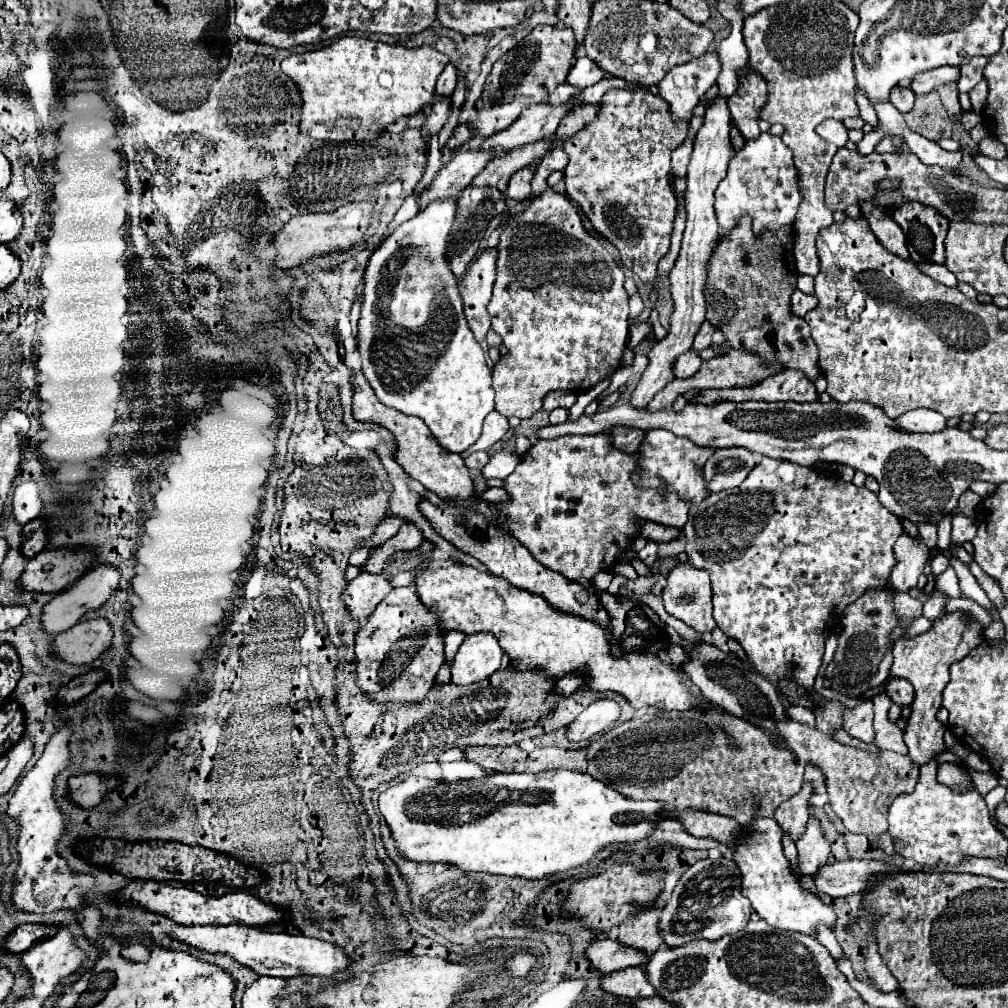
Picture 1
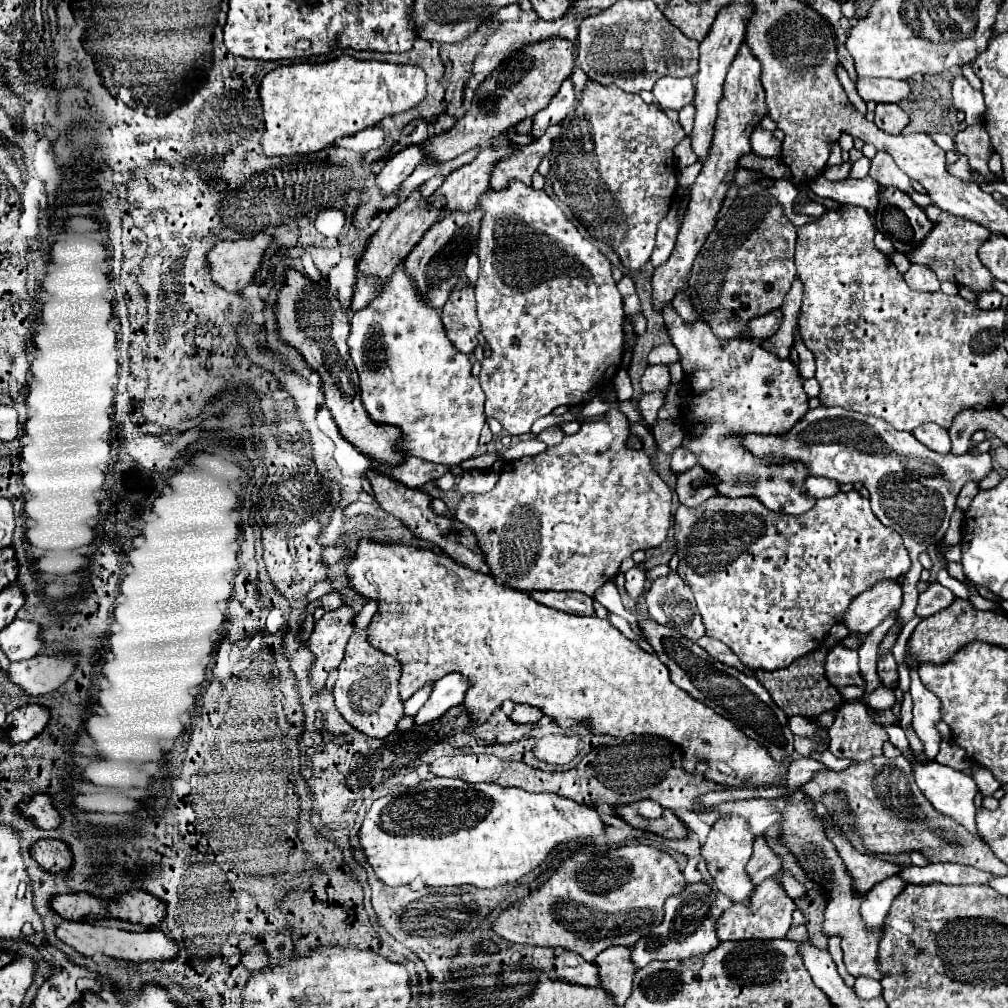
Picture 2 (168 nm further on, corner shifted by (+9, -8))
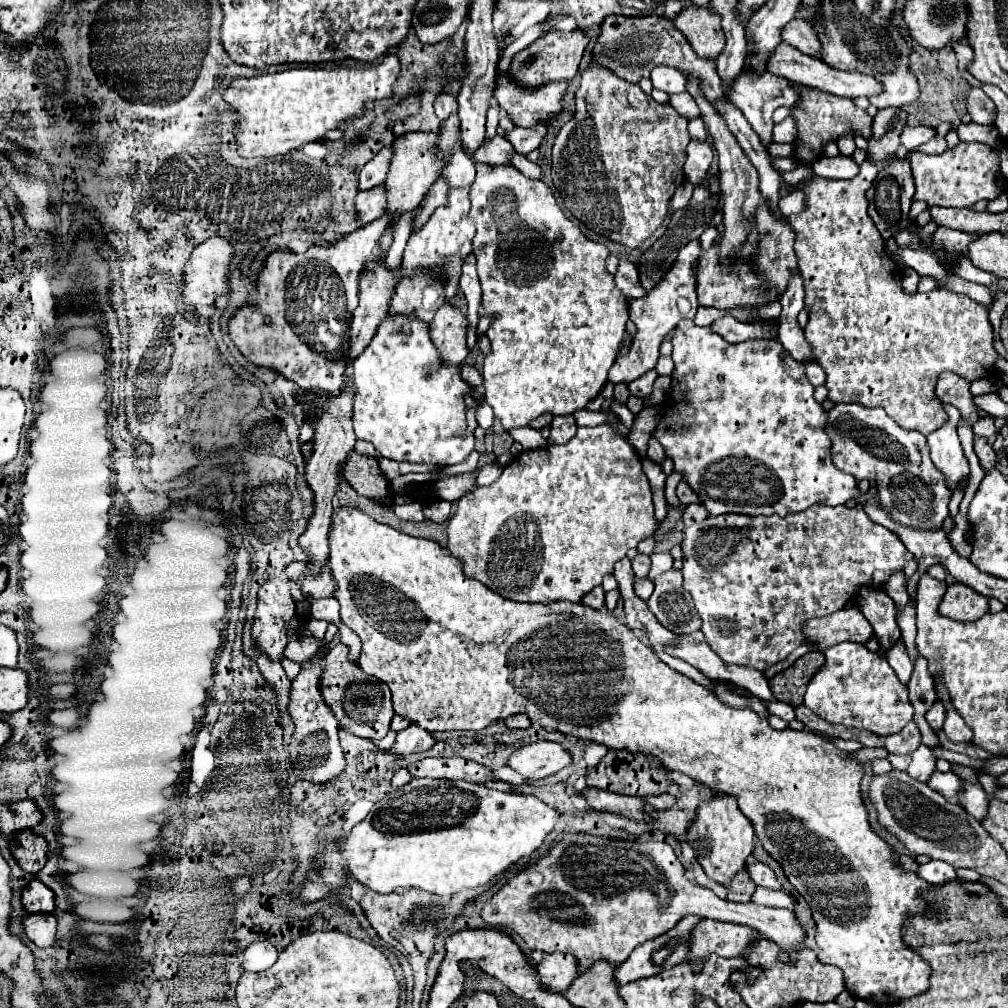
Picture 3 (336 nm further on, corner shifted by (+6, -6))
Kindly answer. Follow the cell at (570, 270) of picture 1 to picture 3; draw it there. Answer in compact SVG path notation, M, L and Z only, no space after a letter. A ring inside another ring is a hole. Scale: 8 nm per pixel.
M475 163L475 169L477 169L477 177L469 191L469 195L471 195L469 217L477 225L477 231L473 237L473 255L477 257L477 271L479 271L479 279L481 279L481 287L483 287L483 309L487 315L495 315L491 327L487 329L487 337L491 341L491 351L485 355L485 363L483 363L485 401L493 407L493 413L499 417L499 421L505 429L529 425L529 421L537 419L543 413L571 415L579 409L585 409L585 405L595 395L601 393L601 387L607 381L607 371L611 369L611 365L617 359L617 351L619 351L619 345L623 343L625 325L629 319L627 297L615 287L613 275L609 275L605 271L605 259L609 257L609 249L603 243L587 239L581 233L581 229L563 215L563 211L559 209L559 205L555 201L555 195L541 179L529 179L523 173L519 173L515 167L509 167L509 165L489 167L487 163Z

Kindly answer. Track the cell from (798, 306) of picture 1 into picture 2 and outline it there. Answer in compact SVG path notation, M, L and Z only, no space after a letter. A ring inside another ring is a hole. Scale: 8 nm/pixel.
M774 309L768 315L762 315L754 321L750 321L750 333L748 337L766 339L778 331L778 325L782 325L782 309Z

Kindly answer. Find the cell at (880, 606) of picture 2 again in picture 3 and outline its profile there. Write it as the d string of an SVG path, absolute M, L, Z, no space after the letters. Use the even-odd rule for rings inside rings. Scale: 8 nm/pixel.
M845 607L825 619L809 619L803 631L813 651L825 651L841 641L867 643L873 637L873 627L855 607Z

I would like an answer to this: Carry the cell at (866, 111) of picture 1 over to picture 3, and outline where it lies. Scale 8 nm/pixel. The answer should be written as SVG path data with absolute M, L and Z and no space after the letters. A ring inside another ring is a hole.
M865 161L861 165L859 175L855 175L853 179L835 181L835 179L823 179L823 177L813 175L811 179L803 181L805 183L803 185L803 193L805 193L807 207L805 207L805 211L801 211L797 215L789 215L789 223L791 223L793 231L795 231L795 253L797 253L797 261L799 261L799 271L803 273L803 281L805 281L805 307L811 311L809 323L805 327L805 337L811 343L813 353L815 353L819 365L827 373L825 387L829 389L829 399L833 403L861 403L865 407L883 407L887 411L887 415L891 419L895 419L895 423L899 423L903 429L913 429L913 431L919 431L923 435L929 435L937 427L947 423L947 415L941 409L941 401L935 395L935 381L937 381L937 375L941 371L953 371L953 373L965 377L967 381L975 381L975 379L981 379L981 377L997 375L997 371L993 367L993 363L997 359L997 351L993 349L993 329L991 329L991 323L987 319L987 307L971 301L965 295L955 295L955 293L949 293L945 289L933 289L929 293L907 295L901 289L901 269L897 267L895 259L885 251L883 237L881 237L879 229L875 227L873 219L869 219L869 215L867 215L867 205L869 203L865 199L865 191L871 187L871 183L873 183L877 173L879 173L877 165Z

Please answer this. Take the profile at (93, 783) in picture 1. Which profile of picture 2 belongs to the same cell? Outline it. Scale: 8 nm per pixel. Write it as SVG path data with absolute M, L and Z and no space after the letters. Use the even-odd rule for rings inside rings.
M38 793L28 803L20 803L20 811L36 821L40 829L58 829L62 815L54 807L54 799L48 793Z

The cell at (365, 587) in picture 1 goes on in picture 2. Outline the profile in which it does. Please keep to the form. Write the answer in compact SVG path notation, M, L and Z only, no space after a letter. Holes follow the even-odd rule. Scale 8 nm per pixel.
M342 605L334 611L324 613L320 621L316 621L314 631L310 635L310 649L314 653L314 663L310 667L310 677L314 681L314 689L322 689L328 673L340 665L346 649L346 641L356 633L354 623L356 611L350 605Z

